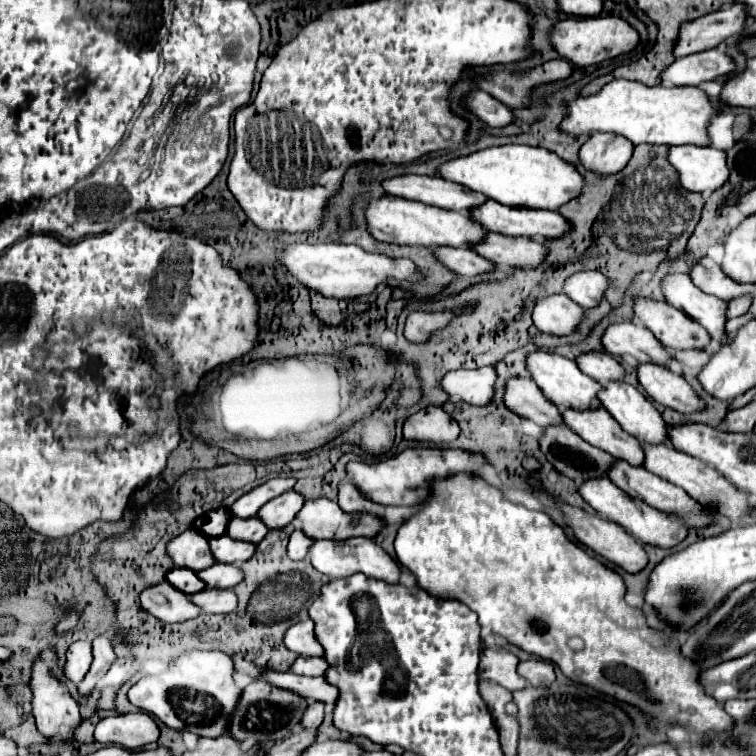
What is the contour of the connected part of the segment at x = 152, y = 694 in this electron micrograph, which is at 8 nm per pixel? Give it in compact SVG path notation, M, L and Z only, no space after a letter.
M186 650L172 658L166 672L138 680L128 690L128 700L134 706L154 714L170 728L190 730L198 736L222 736L240 692L232 678L232 670L232 658L224 652Z

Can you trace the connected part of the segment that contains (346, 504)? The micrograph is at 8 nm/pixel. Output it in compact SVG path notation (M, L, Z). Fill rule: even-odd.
M340 484L338 486L338 506L344 512L356 512L356 514L372 514L378 518L384 518L384 506L378 506L370 500L362 500L362 496L358 496L356 488L352 484Z

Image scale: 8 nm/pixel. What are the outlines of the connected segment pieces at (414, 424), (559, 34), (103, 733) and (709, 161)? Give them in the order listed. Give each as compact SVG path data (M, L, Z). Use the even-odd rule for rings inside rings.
M426 406L416 414L408 416L404 422L404 438L450 444L460 436L458 422L442 406Z
M616 16L566 18L552 24L552 28L548 30L548 40L552 50L556 50L562 58L578 66L588 66L588 64L598 64L602 60L610 60L624 52L630 52L638 44L638 32L630 24L626 24L622 18L616 18Z
M130 712L104 718L96 724L94 738L102 744L118 744L128 750L138 750L160 736L158 724L146 712Z
M668 146L666 158L676 170L680 186L690 192L712 194L728 180L726 154L712 146Z

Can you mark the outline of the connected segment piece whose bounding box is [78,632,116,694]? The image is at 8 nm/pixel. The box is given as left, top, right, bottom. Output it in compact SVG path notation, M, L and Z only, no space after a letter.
M108 632L98 634L92 644L94 644L94 650L92 650L94 662L92 662L92 666L90 666L90 670L88 670L88 674L86 674L86 678L78 684L80 694L88 694L88 692L96 686L96 682L108 672L108 668L112 666L114 658L116 658L114 646L112 646L112 640L110 640Z

